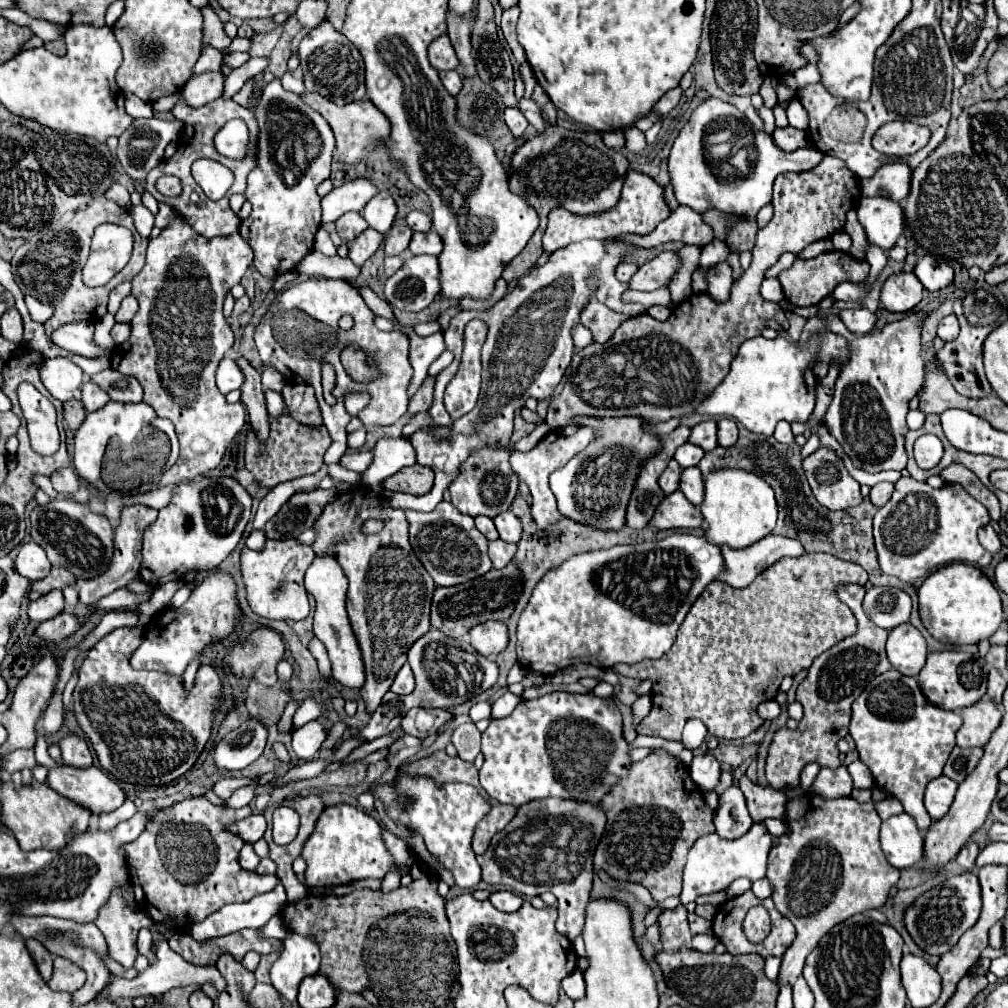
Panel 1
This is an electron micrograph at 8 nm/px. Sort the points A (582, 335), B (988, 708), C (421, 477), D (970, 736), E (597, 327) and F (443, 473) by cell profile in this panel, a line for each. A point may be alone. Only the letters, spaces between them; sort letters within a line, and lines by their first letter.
A
B D
C
E
F

